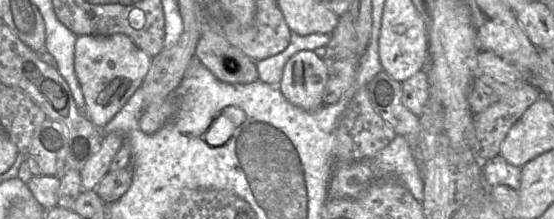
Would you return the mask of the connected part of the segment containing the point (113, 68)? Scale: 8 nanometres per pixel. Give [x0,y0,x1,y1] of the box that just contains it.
[74,34,152,128]

